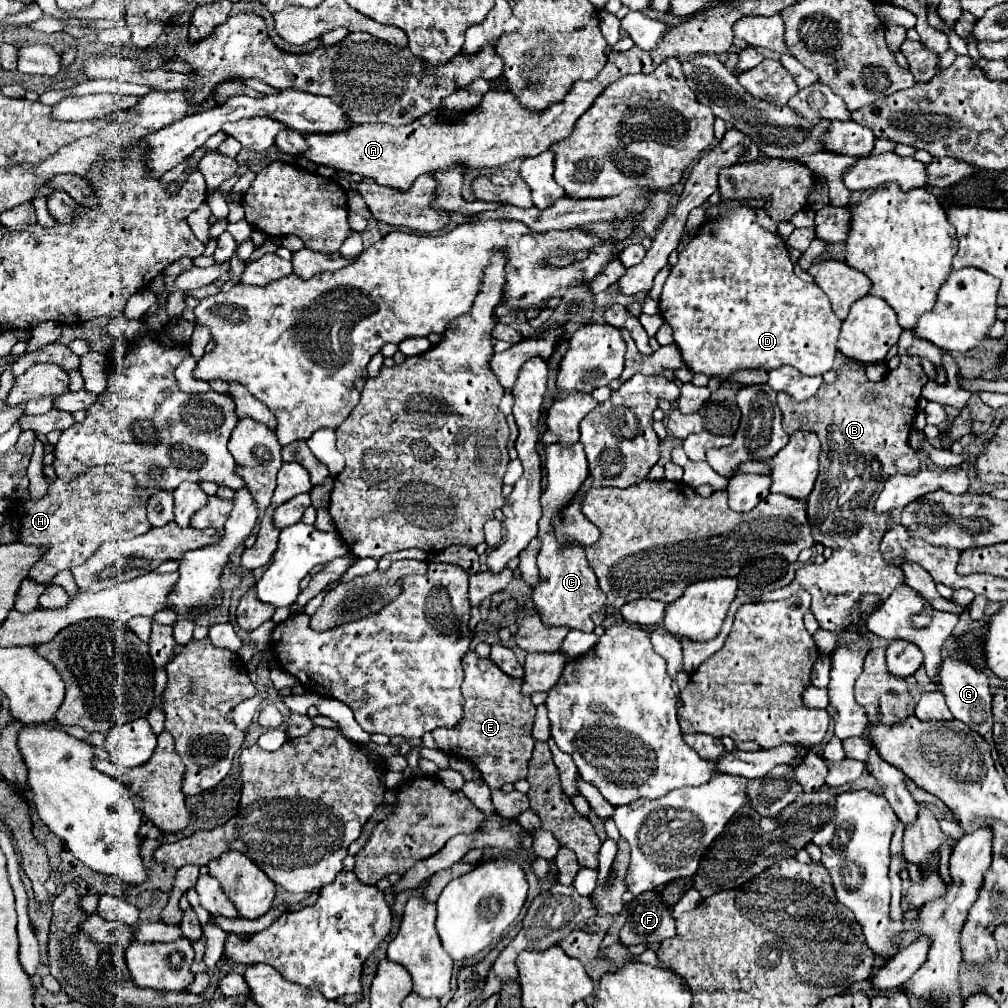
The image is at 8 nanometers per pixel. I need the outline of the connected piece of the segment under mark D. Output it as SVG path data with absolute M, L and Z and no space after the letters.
M738 205L734 209L724 211L718 219L706 221L698 229L694 239L688 241L684 251L680 251L680 255L678 255L678 263L670 269L670 275L664 283L662 297L660 297L660 315L674 329L674 341L680 347L682 359L688 365L688 369L692 369L694 373L706 373L708 377L718 377L718 379L724 379L732 371L738 371L738 369L764 367L764 369L770 371L770 369L776 369L776 367L782 367L782 365L792 365L804 375L824 375L834 365L834 357L836 357L836 351L838 351L836 343L838 343L838 335L840 335L840 329L842 329L842 321L832 313L832 307L828 305L828 295L818 285L804 283L802 279L796 277L794 263L790 261L790 251L788 251L786 241L780 237L780 233L776 233L776 231L772 233L772 231L764 229L758 223L756 209L750 207L750 205Z

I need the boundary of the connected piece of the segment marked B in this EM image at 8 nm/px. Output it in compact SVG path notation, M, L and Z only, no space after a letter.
M902 355L900 365L894 371L888 371L884 375L884 379L878 383L872 383L866 379L864 365L860 365L860 361L848 361L842 367L842 371L838 373L836 383L822 385L818 395L808 401L792 401L792 397L788 397L788 393L778 395L778 407L782 409L782 417L784 417L782 419L784 431L788 435L792 435L798 429L810 429L822 441L820 475L816 479L812 493L808 495L806 507L808 507L808 519L810 519L814 541L832 547L834 553L822 564L805 563L802 565L796 571L794 581L788 587L770 593L768 599L788 599L790 595L794 595L800 589L808 591L814 599L814 615L818 617L820 627L828 629L836 637L840 637L842 631L852 623L852 619L860 615L860 609L862 609L860 601L864 595L872 593L872 595L878 595L880 601L886 601L898 585L904 585L904 571L900 567L892 567L892 565L884 563L884 559L880 557L878 545L886 533L886 519L878 519L872 513L872 507L888 477L898 475L898 473L910 475L910 473L918 471L918 467L920 467L918 455L910 447L908 437L910 437L912 423L916 417L920 389L926 381L928 381L928 377L920 365L920 357Z

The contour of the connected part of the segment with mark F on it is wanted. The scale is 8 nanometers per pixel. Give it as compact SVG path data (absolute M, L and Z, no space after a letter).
M654 891L634 897L626 913L628 917L620 931L620 941L628 947L638 943L660 943L676 935L672 913Z

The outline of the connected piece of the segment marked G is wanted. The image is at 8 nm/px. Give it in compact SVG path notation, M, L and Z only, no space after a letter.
M948 655L938 665L938 689L944 693L946 703L958 721L964 721L980 735L986 735L992 729L992 693L984 671L972 667L968 661L956 655Z

